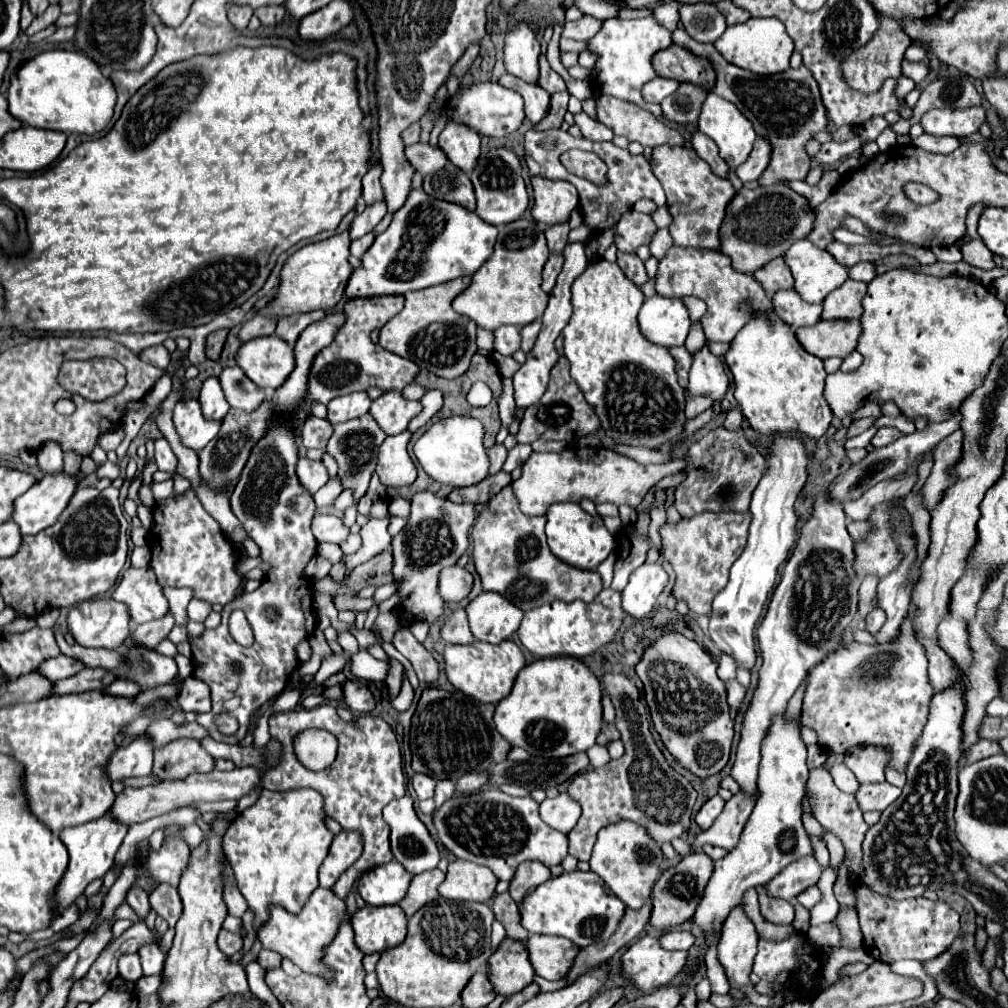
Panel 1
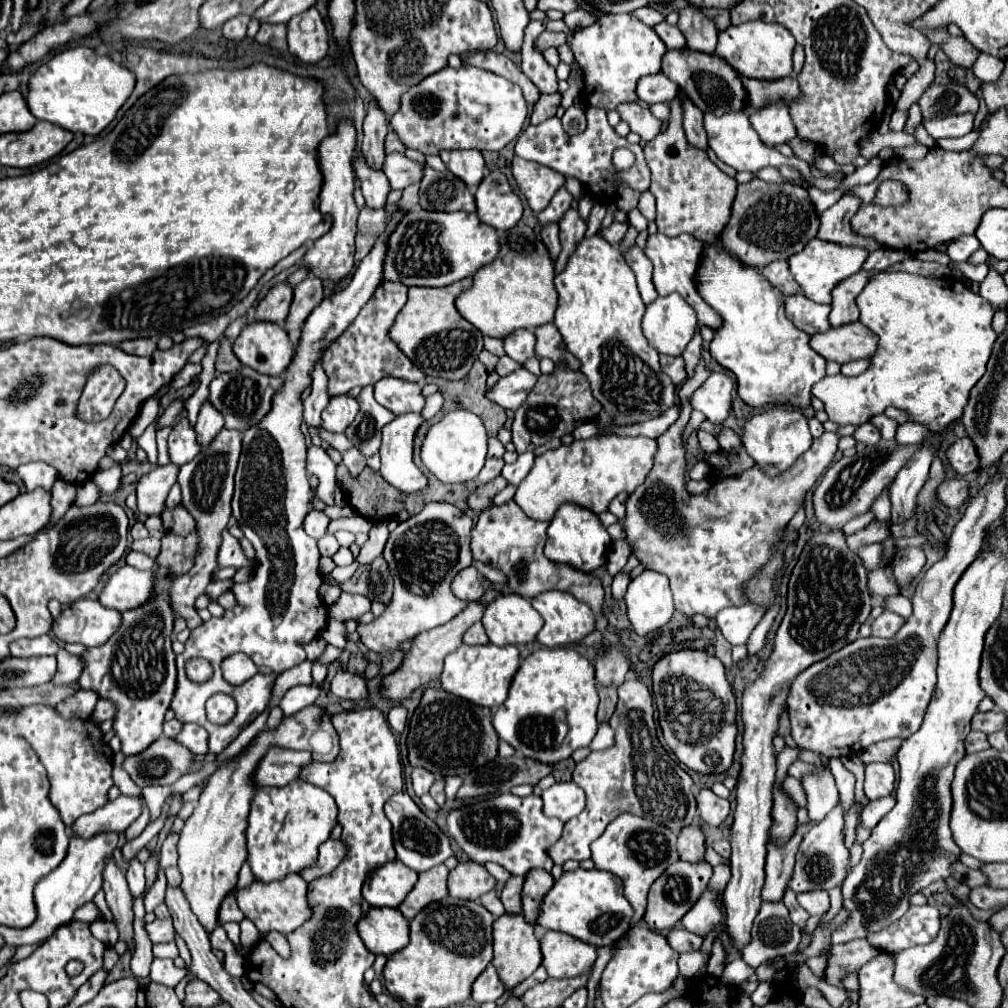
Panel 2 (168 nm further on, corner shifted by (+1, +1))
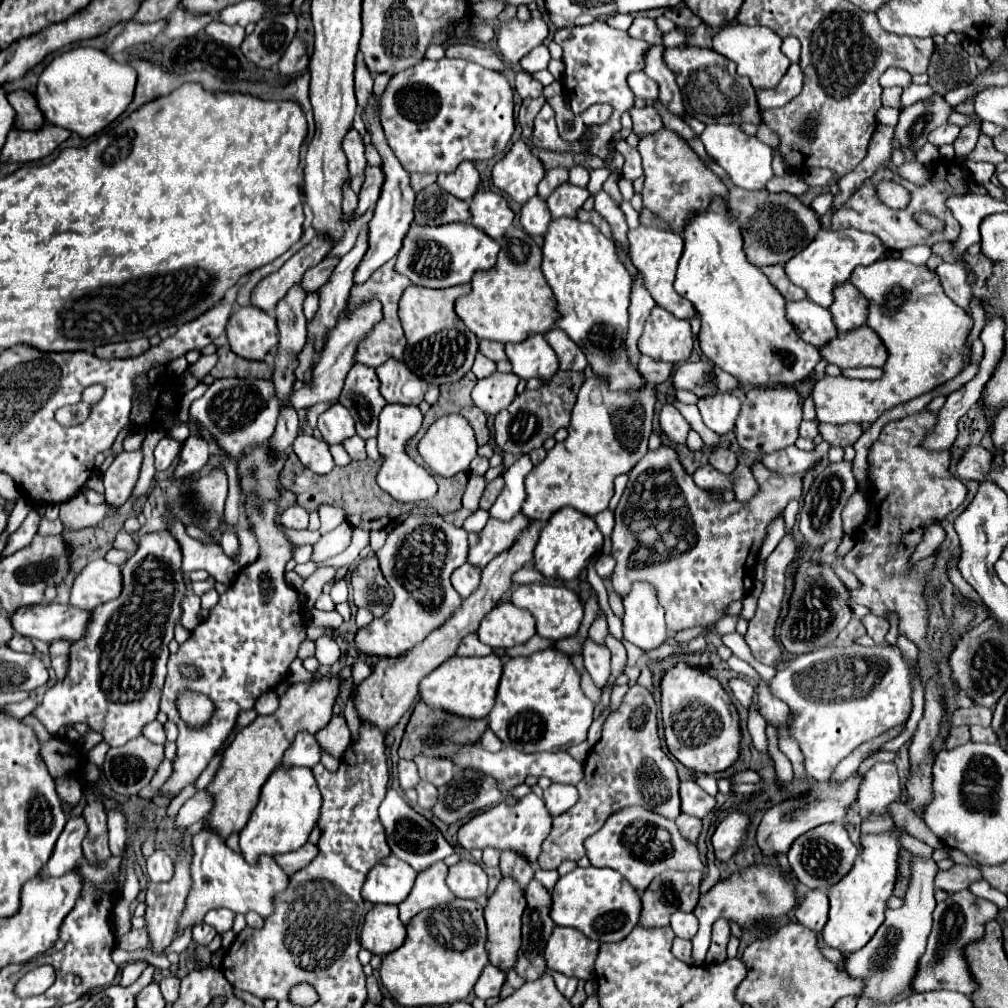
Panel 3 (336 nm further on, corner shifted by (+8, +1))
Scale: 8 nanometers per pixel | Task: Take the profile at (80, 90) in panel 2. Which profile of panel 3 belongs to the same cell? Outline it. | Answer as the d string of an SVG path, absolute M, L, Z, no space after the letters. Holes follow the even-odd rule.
M80 46L62 52L44 68L38 78L34 98L48 124L68 128L70 132L88 138L106 128L126 110L132 102L134 86L136 72L132 66L118 64L102 50Z

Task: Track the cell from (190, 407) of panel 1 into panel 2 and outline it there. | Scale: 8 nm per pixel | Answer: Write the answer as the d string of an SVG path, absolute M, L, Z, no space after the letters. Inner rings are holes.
M187 418L177 422L175 428L171 430L167 450L169 450L171 462L177 466L191 462L199 454L201 448L195 442L195 432L193 432L193 426L187 422Z

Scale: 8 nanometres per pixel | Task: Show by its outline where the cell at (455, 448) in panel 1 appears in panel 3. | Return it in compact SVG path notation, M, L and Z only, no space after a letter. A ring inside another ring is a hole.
M442 416L440 420L436 420L428 432L424 434L424 438L418 442L418 452L424 458L426 466L436 472L442 478L448 476L456 476L456 472L464 472L468 470L470 462L476 458L478 452L478 444L476 444L476 434L470 426L470 422L464 416Z

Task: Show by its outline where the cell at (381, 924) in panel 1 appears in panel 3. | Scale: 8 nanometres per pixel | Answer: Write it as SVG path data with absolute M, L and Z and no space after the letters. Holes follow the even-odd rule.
M376 904L364 918L364 926L360 932L362 948L372 954L386 956L392 950L398 950L406 940L406 926L398 918L396 906Z

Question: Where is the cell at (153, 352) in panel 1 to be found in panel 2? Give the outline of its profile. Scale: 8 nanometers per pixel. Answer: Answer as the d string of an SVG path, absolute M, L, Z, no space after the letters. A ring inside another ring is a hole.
M137 338L137 340L119 342L117 348L121 348L127 354L135 354L135 356L151 356L151 352L157 350L157 344L149 338Z

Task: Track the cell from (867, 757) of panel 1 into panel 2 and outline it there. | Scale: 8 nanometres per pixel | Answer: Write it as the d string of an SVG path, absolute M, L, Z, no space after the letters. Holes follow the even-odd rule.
M867 764L865 766L865 796L877 800L893 794L895 790L895 772L889 764Z

